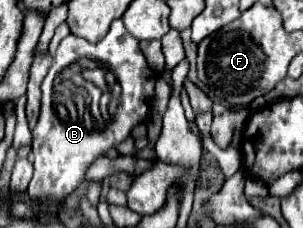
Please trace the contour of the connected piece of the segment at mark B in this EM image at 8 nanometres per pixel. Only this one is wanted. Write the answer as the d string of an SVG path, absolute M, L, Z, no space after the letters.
M121 19L111 23L109 33L97 41L89 43L73 33L69 33L57 47L51 69L41 83L41 113L33 129L33 177L29 183L29 197L35 201L63 201L69 197L83 181L87 167L109 151L113 145L121 143L131 135L131 129L145 121L155 99L155 79L149 69L139 41L125 29Z

